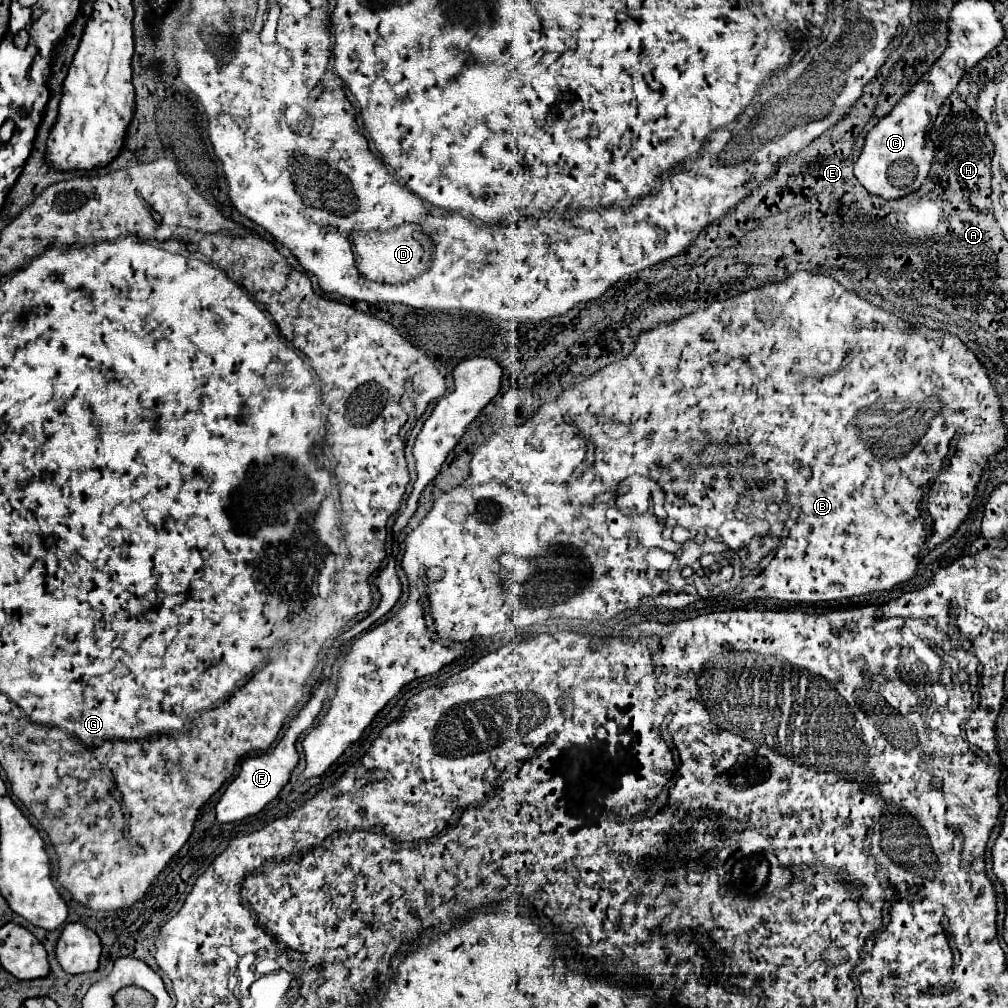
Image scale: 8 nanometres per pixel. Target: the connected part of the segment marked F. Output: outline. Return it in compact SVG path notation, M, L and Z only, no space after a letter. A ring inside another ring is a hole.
M329 682L321 683L314 690L313 697L303 706L297 717L291 721L289 729L285 731L283 739L279 741L279 745L275 749L271 749L269 753L263 753L259 757L249 757L241 763L239 775L227 785L221 801L217 803L217 821L219 823L235 823L235 821L243 821L251 815L257 815L267 803L271 803L279 795L279 791L289 781L289 773L293 771L293 767L299 761L299 755L297 755L297 749L295 749L297 737L313 725L313 721L315 721L324 704L323 701L327 698L328 687Z

